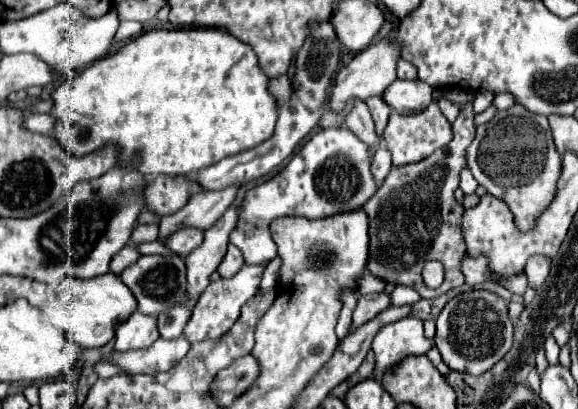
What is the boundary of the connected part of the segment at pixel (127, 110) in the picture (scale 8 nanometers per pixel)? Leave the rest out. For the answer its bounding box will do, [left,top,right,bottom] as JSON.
[52,30,278,176]

